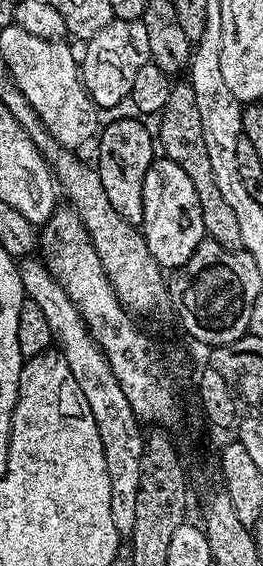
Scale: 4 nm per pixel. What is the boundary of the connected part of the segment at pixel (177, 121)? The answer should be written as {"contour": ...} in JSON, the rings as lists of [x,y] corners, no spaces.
{"contour":[[[179,81],[172,85],[169,100],[162,114],[157,118],[159,122],[158,145],[165,157],[173,160],[173,164],[181,164],[181,169],[189,176],[189,180],[193,180],[197,200],[201,200],[201,220],[206,237],[230,250],[240,249],[243,241],[241,240],[241,227],[237,224],[237,215],[233,213],[233,208],[229,208],[229,203],[221,197],[217,183],[213,181],[213,167],[209,165],[209,151],[205,149],[205,136],[201,132],[201,112],[197,112],[197,96],[193,96],[190,81]]]}

